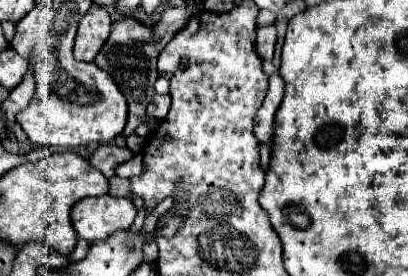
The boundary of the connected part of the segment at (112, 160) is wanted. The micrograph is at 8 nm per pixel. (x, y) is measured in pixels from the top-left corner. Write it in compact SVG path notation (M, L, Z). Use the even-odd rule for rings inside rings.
M100 145L96 149L96 153L90 157L90 163L100 169L106 177L114 177L116 175L116 167L120 163L126 163L134 157L134 153L128 147L120 147L120 145Z

